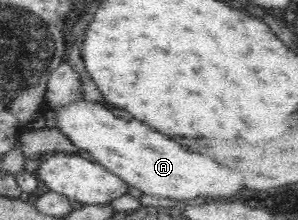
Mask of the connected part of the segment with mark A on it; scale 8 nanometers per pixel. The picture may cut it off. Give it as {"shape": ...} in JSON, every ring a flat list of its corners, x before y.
{"shape":[[81,98,66,105,48,107,48,110,54,113,54,128,79,149,86,149,104,169,143,193,178,201,193,200,198,195,228,199,242,191,242,173,222,167,204,155,194,155,137,119,125,121,114,116,105,103]]}

